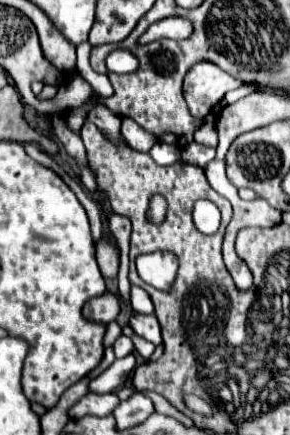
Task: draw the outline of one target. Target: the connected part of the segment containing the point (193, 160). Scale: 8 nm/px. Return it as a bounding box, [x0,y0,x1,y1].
[181,142,215,168]

